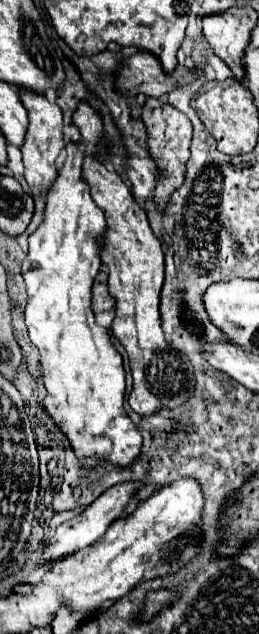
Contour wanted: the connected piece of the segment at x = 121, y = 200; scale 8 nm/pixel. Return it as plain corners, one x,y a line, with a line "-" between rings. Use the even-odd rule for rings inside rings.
97,158
83,160
83,180
91,188
93,202
103,210
107,230
101,238
101,260
109,268
109,292
115,298
113,336
127,350
133,374
129,404
139,414
151,414
161,406
173,406
173,398
191,398
195,374
185,354
173,350
161,330
159,292
163,284
163,248
155,238
145,210
133,198
133,192
117,172
109,172

